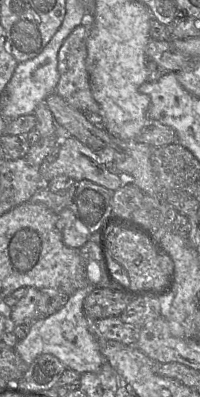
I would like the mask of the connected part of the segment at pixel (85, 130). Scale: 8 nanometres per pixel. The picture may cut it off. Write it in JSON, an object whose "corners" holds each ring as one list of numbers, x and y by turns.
{"corners":[[56,92,50,94,45,102,55,122,91,149,113,148,127,154,126,142,110,134,101,124,71,106]]}

